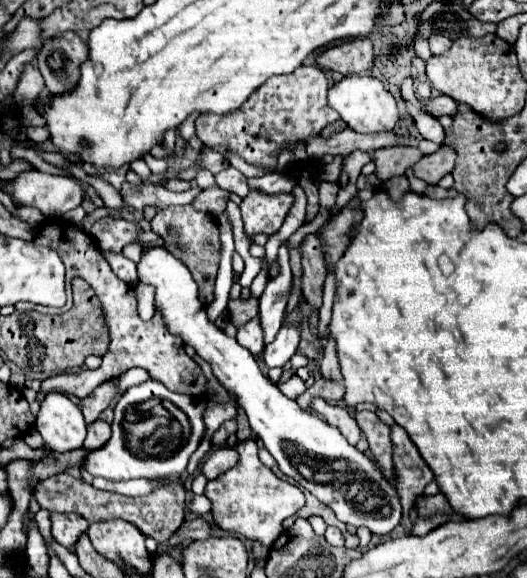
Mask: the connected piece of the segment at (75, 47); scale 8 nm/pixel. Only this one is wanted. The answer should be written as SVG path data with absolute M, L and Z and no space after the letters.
M65 32L47 40L37 56L47 90L53 96L71 92L77 86L77 78L81 78L79 68L85 60L89 60L89 48L75 32Z

